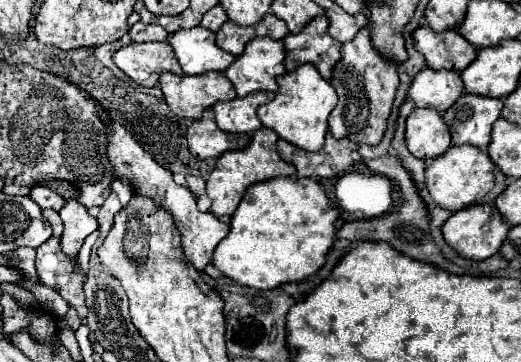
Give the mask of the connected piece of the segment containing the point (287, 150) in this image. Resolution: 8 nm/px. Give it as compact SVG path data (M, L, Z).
M330 132L326 134L326 144L320 152L306 152L286 140L278 140L276 146L280 156L296 168L298 178L336 178L340 174L346 174L354 164L350 154L358 150L358 146L350 140L336 140L330 136Z

